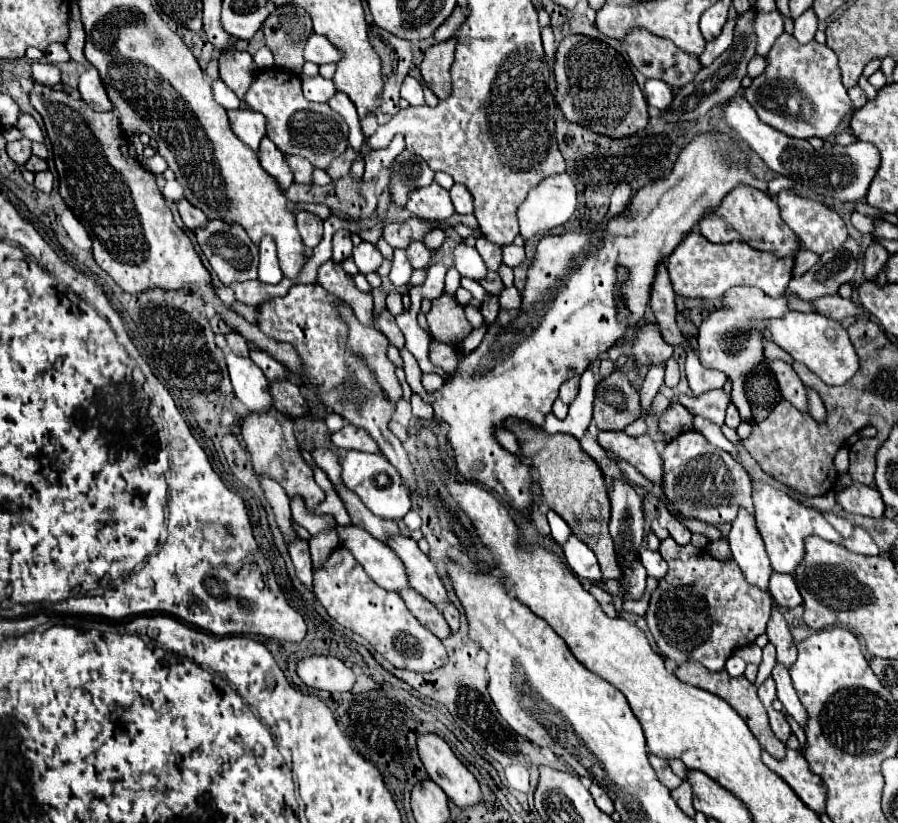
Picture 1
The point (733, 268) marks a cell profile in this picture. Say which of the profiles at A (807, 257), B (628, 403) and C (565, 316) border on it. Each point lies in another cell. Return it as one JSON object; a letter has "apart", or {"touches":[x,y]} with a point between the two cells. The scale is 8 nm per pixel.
{"A":{"touches":[792,268]},"B":"apart","C":{"touches":[678,243]}}

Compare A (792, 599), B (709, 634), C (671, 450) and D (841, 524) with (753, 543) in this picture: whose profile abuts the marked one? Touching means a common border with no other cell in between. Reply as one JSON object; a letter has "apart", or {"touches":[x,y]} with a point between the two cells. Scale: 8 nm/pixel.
{"A":{"touches":[768,581]},"B":{"touches":[745,576]},"C":{"touches":[737,512]},"D":"apart"}

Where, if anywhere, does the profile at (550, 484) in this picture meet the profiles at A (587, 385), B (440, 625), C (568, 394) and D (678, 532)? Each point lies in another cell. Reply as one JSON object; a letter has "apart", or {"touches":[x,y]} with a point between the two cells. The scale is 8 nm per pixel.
{"A":{"touches":[559,431]},"B":"apart","C":"apart","D":"apart"}

